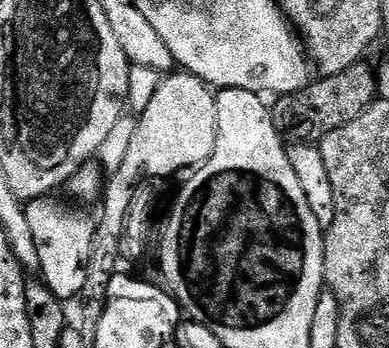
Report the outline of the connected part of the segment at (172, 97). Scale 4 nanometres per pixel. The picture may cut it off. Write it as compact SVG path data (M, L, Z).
M176 71L160 82L150 107L139 114L134 139L118 171L107 180L102 206L106 218L115 219L127 208L130 187L141 172L162 169L166 173L191 170L210 159L216 146L216 99L213 90L187 71Z

